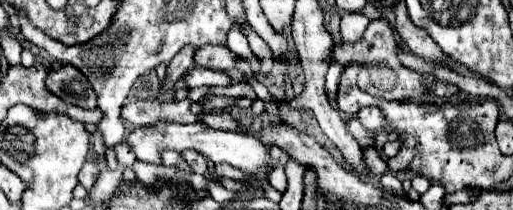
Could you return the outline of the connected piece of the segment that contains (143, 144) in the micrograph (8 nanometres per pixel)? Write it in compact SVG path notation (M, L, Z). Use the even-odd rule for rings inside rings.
M157 121L155 125L147 125L141 129L135 129L133 133L129 133L127 141L131 143L131 147L135 149L137 159L147 161L147 163L159 163L159 151L165 149L173 149L183 153L185 149L193 149L197 153L201 153L207 161L213 163L229 163L239 171L251 173L251 175L269 175L271 165L267 165L267 147L251 135L243 135L243 133L229 133L229 131L215 131L207 125L181 125L181 123L171 123L171 121Z

